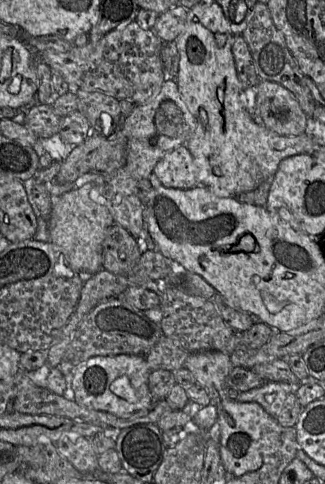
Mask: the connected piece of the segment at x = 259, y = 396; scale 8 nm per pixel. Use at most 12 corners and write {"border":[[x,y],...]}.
{"border":[[264,382],[240,392],[240,402],[256,402],[277,418],[297,385]]}

